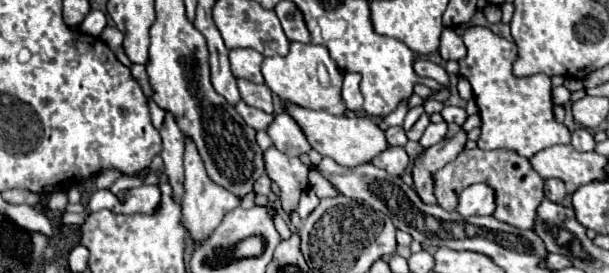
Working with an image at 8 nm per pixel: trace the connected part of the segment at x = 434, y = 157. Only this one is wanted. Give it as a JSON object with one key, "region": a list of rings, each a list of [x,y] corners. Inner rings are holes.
{"region":[[[460,130],[454,138],[446,138],[430,146],[428,150],[424,150],[420,158],[414,162],[412,176],[414,176],[416,192],[424,202],[436,202],[436,196],[432,190],[432,174],[444,168],[448,162],[452,162],[464,150],[466,140],[468,140],[468,134]]]}

